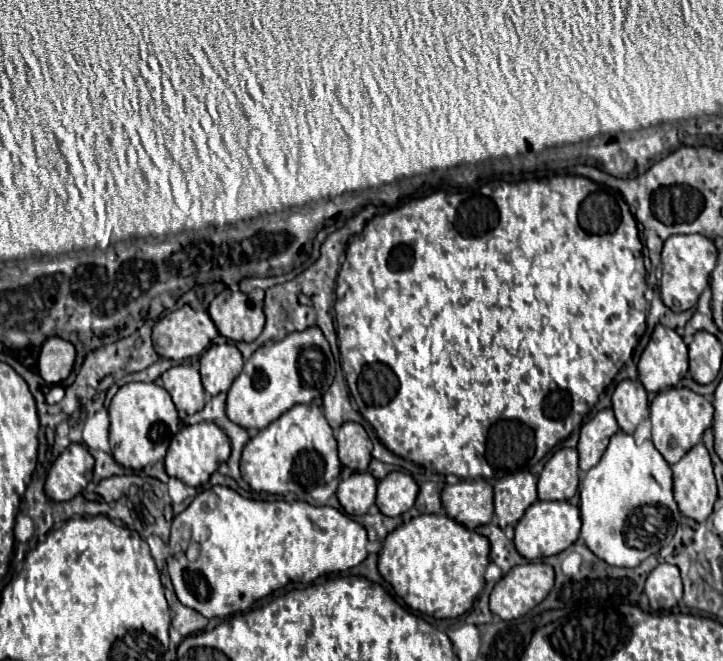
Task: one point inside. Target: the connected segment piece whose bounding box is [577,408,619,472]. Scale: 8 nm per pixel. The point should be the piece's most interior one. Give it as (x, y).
(595, 435)

